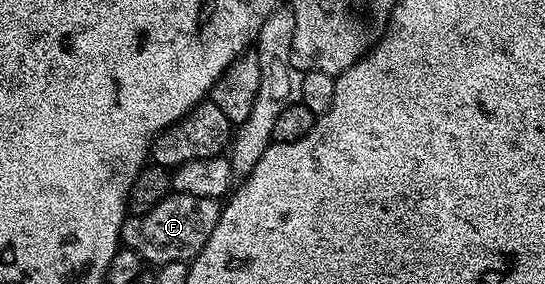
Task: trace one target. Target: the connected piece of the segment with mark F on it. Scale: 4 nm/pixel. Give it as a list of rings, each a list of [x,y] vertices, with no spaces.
[[[171,192],[156,208],[143,214],[130,214],[122,224],[121,245],[127,250],[136,252],[143,263],[155,262],[158,266],[166,266],[169,262],[189,264],[208,244],[208,236],[212,236],[212,228],[216,228],[220,213],[220,202],[216,198],[192,196]]]

